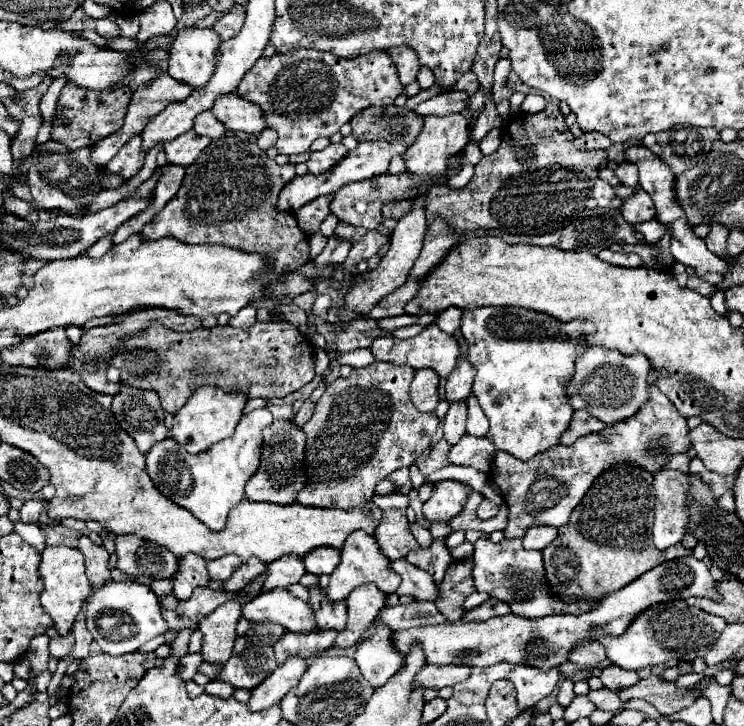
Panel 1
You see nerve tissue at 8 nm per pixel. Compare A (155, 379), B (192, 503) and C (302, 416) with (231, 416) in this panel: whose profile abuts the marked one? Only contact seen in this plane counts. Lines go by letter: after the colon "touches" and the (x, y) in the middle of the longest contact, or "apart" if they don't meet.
A: touches (217, 386)
B: touches (210, 446)
C: apart

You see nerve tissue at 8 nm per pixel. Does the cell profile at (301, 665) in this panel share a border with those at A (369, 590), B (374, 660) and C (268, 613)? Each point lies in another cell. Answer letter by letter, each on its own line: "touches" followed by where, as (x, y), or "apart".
A: apart
B: apart
C: apart

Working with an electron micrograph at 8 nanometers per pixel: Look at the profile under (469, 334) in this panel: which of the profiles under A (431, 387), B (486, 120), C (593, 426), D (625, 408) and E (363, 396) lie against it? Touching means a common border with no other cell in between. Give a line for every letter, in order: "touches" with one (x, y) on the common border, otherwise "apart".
A: apart
B: apart
C: touches (565, 427)
D: touches (570, 378)
E: apart

